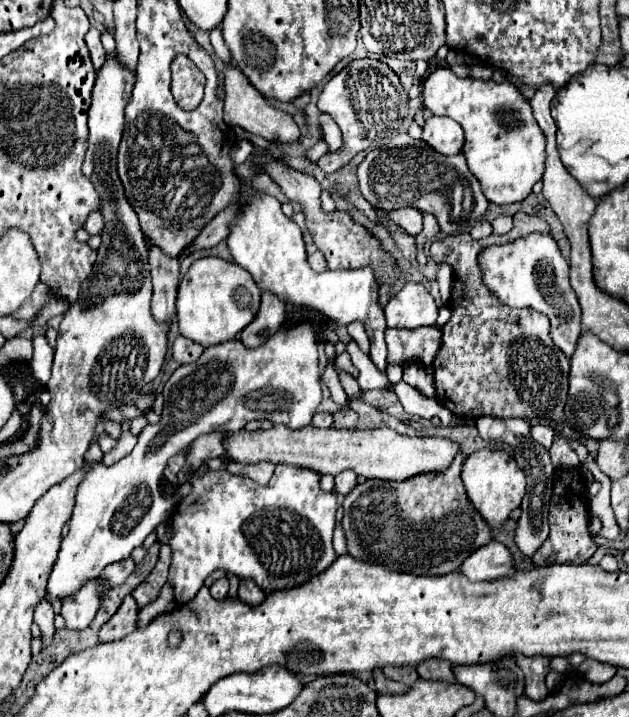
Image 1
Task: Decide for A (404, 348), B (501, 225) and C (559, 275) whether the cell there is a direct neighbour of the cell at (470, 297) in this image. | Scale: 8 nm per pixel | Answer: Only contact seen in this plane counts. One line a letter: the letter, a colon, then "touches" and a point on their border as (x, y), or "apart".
A: touches (439, 347)
B: touches (508, 231)
C: touches (520, 307)

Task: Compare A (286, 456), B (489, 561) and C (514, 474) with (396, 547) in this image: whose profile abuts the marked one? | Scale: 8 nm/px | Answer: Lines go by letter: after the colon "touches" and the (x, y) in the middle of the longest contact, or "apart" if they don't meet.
A: touches (417, 475)
B: touches (473, 552)
C: touches (468, 499)

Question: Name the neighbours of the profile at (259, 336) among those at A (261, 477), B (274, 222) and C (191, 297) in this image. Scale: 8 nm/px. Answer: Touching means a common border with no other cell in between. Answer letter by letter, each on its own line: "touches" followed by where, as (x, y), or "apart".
A: apart
B: touches (275, 295)
C: touches (253, 318)

